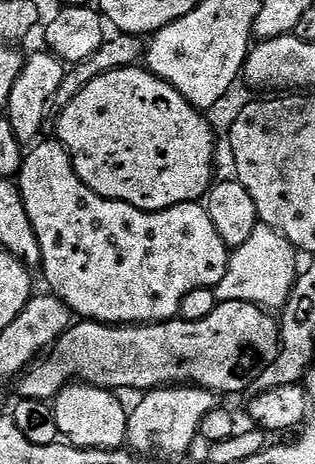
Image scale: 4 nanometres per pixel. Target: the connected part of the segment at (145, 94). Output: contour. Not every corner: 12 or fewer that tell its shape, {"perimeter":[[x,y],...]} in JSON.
{"perimeter":[[145,67],[61,108],[58,143],[104,198],[201,201],[205,115]]}

